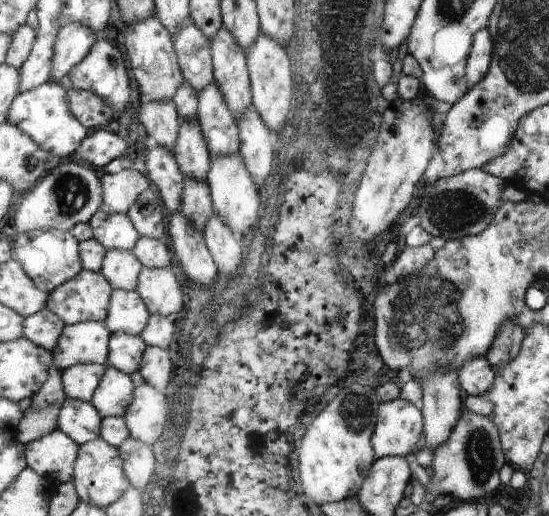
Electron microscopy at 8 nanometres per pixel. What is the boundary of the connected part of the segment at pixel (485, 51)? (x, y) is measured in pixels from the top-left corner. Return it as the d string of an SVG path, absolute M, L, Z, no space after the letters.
M487 28L475 35L473 49L466 62L465 76L467 90L475 87L490 70L493 62L494 43Z

